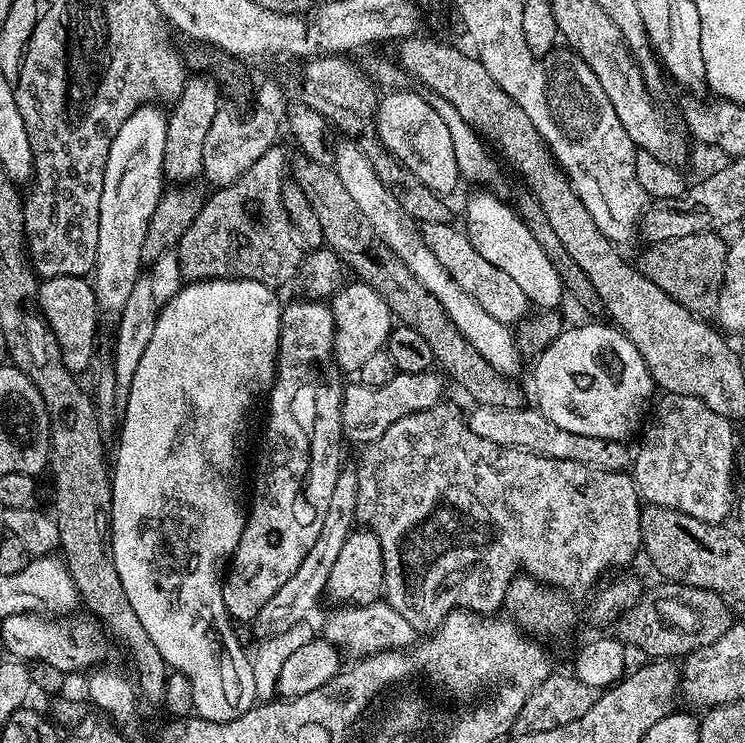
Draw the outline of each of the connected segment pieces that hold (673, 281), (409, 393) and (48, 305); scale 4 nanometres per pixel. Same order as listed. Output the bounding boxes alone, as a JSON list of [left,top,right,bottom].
[[638,232,729,317],[340,371,445,446],[40,276,98,374]]

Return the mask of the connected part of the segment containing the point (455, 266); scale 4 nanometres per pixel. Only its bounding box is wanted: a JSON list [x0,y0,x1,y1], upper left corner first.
[422,222,530,326]

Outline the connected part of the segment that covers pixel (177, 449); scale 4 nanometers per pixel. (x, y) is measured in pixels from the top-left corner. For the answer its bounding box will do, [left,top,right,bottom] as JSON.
[110,280,282,722]

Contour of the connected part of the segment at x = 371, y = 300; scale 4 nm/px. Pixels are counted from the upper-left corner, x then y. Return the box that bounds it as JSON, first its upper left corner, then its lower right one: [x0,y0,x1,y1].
[330,283,394,373]

